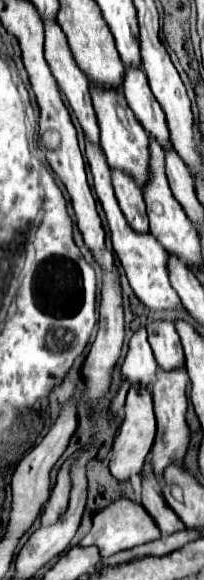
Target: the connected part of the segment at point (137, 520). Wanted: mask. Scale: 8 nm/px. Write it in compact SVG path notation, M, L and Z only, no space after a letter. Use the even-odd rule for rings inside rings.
M116 500L108 508L104 508L102 512L98 512L94 516L94 526L92 526L90 534L78 546L80 548L96 546L100 552L100 558L106 560L118 552L132 550L132 548L138 548L148 542L156 542L158 538L160 538L158 528L154 526L154 520L146 514L146 510L142 510L142 504L134 504L130 500Z

